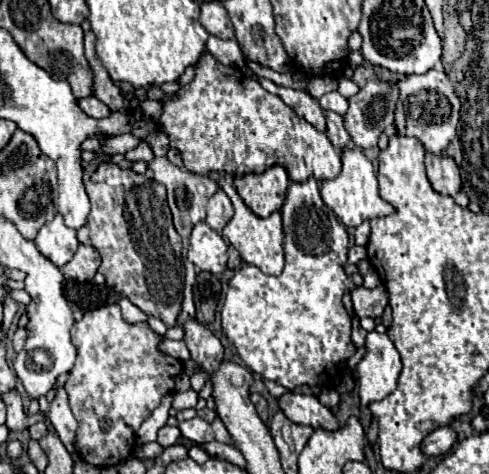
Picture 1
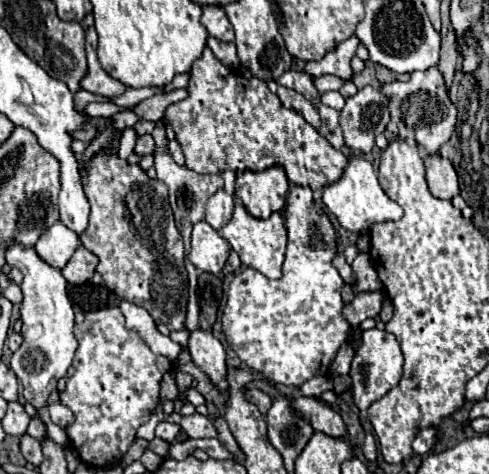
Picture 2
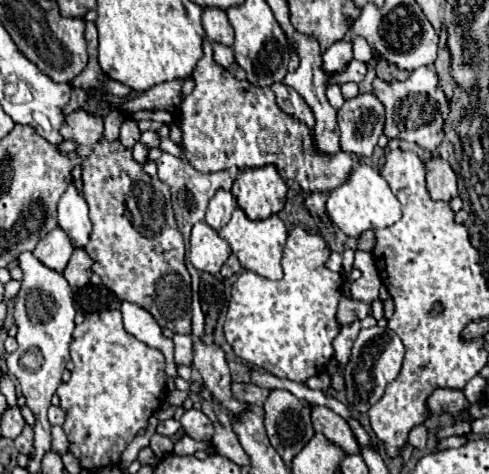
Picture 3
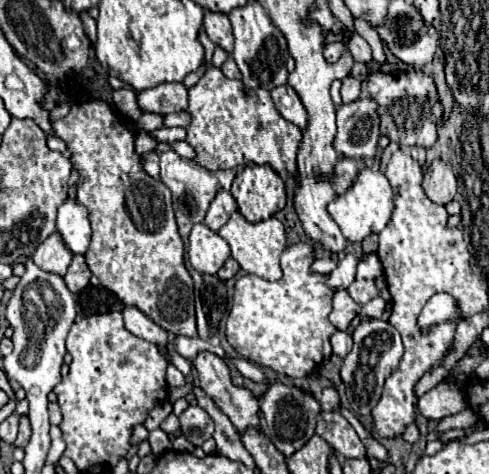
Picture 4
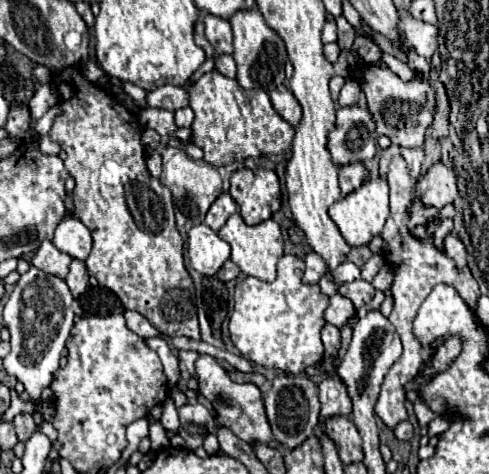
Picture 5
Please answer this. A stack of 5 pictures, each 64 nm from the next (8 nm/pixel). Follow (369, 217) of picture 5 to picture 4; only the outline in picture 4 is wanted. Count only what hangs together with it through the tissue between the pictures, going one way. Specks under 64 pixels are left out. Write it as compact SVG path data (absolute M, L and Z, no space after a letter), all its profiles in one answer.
M364 168L360 170L354 186L342 196L338 196L332 204L328 204L328 214L340 226L348 242L362 242L370 234L382 232L384 226L388 224L392 216L392 186L388 184L384 174Z

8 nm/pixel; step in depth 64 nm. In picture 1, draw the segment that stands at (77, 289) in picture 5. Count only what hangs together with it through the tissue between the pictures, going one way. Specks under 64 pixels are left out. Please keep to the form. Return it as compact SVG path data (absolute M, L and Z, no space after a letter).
M80 244L74 258L62 268L62 272L66 278L78 280L78 282L88 282L94 278L98 266L100 266L100 254L94 248Z

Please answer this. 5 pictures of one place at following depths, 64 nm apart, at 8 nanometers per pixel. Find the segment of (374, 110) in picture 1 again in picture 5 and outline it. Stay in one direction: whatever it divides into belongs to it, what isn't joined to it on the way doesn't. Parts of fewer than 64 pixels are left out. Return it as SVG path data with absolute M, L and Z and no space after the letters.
M338 108L334 130L328 134L328 152L334 166L372 160L376 152L376 124L366 108Z

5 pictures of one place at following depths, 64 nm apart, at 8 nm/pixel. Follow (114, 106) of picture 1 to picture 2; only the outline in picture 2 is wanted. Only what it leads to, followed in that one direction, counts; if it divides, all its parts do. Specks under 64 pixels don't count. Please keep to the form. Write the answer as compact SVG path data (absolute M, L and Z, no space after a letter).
M90 26L86 30L86 54L88 54L88 72L86 76L80 80L80 86L88 92L100 94L100 96L120 96L124 94L126 86L120 84L118 80L110 78L104 68L98 62L96 56L96 46L98 46L98 38L96 38L96 30Z

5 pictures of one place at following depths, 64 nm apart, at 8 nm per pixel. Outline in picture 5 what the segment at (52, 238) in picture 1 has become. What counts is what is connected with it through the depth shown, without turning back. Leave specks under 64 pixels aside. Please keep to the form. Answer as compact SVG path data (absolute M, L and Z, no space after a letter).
M44 240L32 258L34 268L38 268L46 274L58 276L58 278L66 278L70 262L72 262L72 258L68 254L56 250L50 240Z

